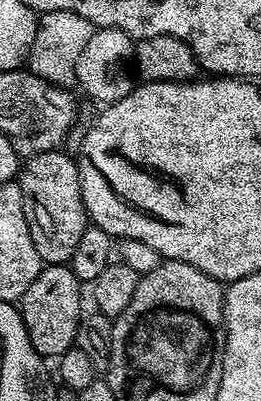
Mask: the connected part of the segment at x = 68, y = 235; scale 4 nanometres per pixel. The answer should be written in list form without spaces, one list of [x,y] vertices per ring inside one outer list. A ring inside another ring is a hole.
[[[39,152],[31,161],[22,165],[17,177],[19,189],[23,192],[23,205],[27,220],[31,224],[33,246],[37,246],[37,254],[44,265],[70,265],[73,250],[77,250],[77,241],[81,234],[89,227],[87,207],[83,201],[83,178],[79,174],[79,164],[71,156],[63,152]]]

